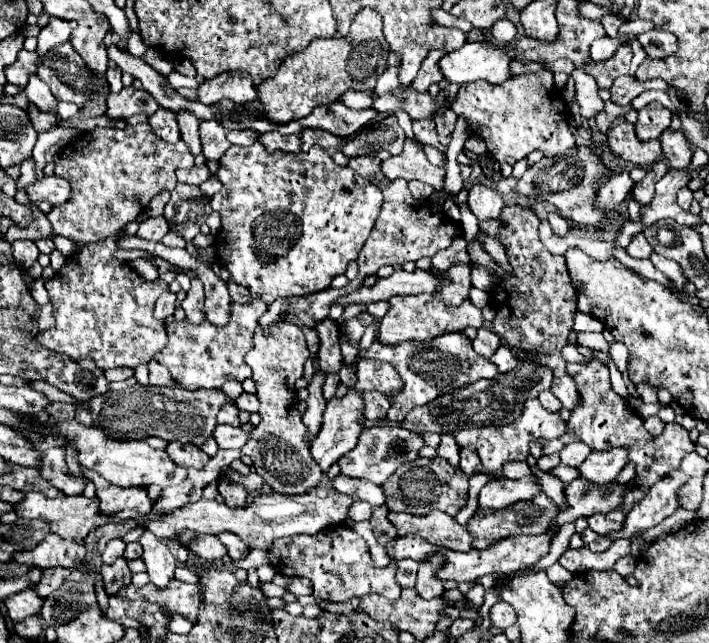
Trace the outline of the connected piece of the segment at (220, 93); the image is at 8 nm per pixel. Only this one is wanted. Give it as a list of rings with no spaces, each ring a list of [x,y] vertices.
[[[242,71],[220,73],[214,79],[198,85],[198,101],[218,103],[220,99],[232,99],[234,103],[248,103],[256,99],[256,87],[252,79]]]

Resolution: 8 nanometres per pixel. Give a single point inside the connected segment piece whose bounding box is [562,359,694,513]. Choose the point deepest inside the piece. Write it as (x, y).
(603, 420)

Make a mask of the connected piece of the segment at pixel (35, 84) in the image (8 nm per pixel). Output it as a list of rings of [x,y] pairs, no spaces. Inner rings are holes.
[[[36,75],[30,77],[30,81],[28,81],[24,93],[26,93],[28,99],[30,99],[40,111],[44,111],[44,113],[52,111],[52,109],[56,107],[56,103],[58,103],[56,97],[52,95],[52,91],[48,91],[48,85],[46,85],[44,81],[40,81]]]

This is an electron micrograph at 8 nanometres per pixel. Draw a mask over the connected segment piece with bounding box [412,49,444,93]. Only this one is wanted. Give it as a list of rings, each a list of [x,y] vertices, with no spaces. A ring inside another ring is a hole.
[[[434,49],[428,53],[428,57],[422,61],[422,67],[418,71],[418,77],[412,81],[412,89],[416,93],[428,93],[428,87],[432,83],[442,81],[442,73],[438,69],[438,61],[444,57],[442,49]]]

